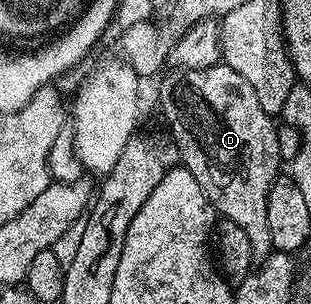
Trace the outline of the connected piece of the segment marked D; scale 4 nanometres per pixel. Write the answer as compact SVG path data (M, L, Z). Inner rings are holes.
M224 64L202 70L173 70L161 80L161 110L169 121L167 130L177 145L180 161L191 172L191 176L199 180L199 188L203 188L209 197L214 211L221 218L239 224L239 228L247 232L254 263L264 262L274 253L271 227L267 224L267 192L279 176L280 170L277 169L283 166L279 156L278 123L267 112L263 112L255 96L255 88L251 88L251 84L247 84L239 72Z

